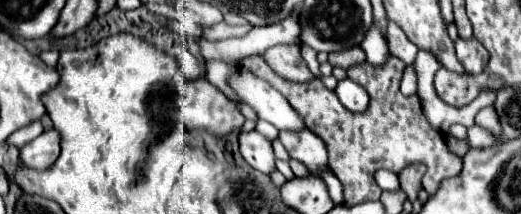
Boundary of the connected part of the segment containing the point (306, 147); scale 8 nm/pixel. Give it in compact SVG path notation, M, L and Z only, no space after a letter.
M302 130L296 134L280 132L280 142L288 150L290 158L302 162L312 176L320 176L320 172L330 170L328 166L328 150L324 142L310 130Z

